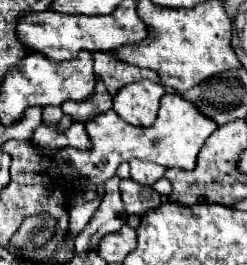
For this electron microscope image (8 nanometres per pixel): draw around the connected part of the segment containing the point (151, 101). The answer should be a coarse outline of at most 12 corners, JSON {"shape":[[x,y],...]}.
{"shape":[[139,81],[113,97],[113,111],[131,125],[157,119],[161,83]]}

